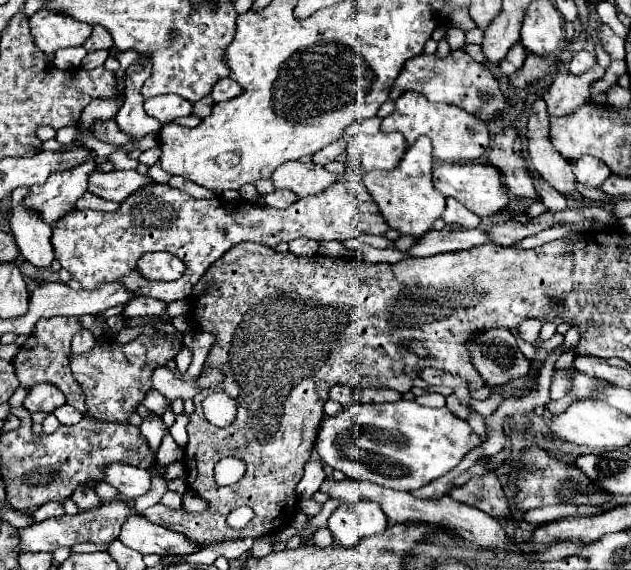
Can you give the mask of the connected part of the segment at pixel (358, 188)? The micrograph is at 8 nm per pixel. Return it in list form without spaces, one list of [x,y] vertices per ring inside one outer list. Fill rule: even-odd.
[[[360,178],[338,180],[320,194],[298,198],[286,210],[256,206],[246,200],[196,200],[190,194],[184,194],[168,184],[148,184],[136,190],[136,194],[132,194],[128,200],[124,200],[116,212],[74,210],[66,214],[52,228],[52,246],[62,268],[66,268],[84,290],[118,282],[136,298],[146,296],[162,302],[172,302],[188,298],[190,288],[200,280],[208,266],[224,252],[228,252],[234,244],[252,240],[274,248],[278,242],[292,242],[300,236],[318,242],[344,242],[358,236],[360,232],[384,236],[388,228],[390,226],[386,224]],[[156,250],[166,250],[186,264],[186,272],[180,280],[152,282],[138,272],[140,256]]]

